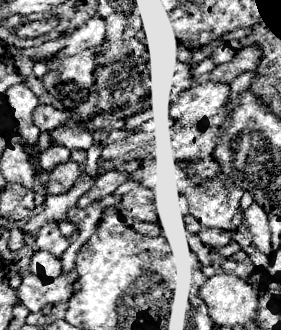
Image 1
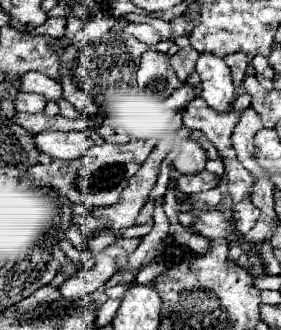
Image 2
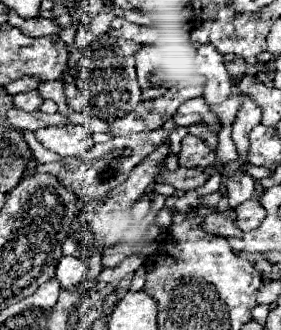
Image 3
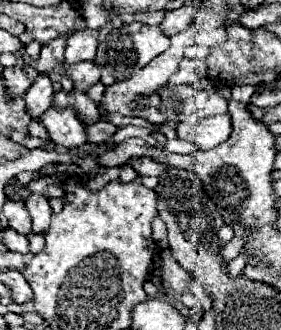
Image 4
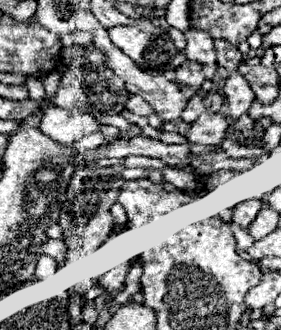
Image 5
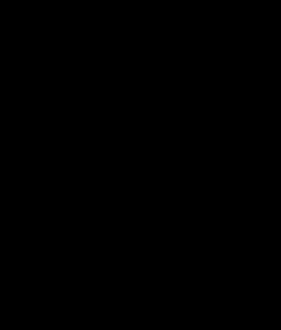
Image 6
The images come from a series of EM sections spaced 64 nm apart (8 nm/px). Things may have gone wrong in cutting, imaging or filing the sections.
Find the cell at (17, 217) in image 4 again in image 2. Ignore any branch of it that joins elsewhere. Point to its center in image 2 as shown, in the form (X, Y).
(245, 215)

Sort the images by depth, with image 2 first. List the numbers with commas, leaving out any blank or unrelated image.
2, 3, 1, 5, 4

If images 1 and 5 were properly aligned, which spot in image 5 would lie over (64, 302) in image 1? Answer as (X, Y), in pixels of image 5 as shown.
(255, 260)

